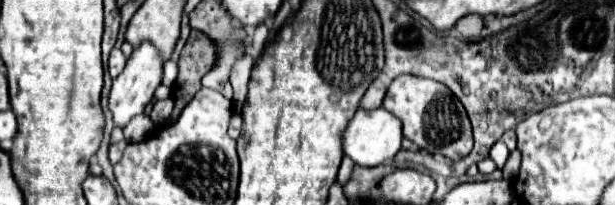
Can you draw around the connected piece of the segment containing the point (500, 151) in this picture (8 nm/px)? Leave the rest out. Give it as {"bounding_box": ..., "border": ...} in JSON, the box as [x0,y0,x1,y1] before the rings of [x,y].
{"bounding_box":[489,141,509,169],"border":[[[497,141],[497,143],[493,145],[491,153],[489,153],[489,157],[495,161],[497,169],[503,169],[503,165],[505,165],[505,161],[507,161],[507,155],[509,155],[509,149],[505,147],[503,141]]]}

